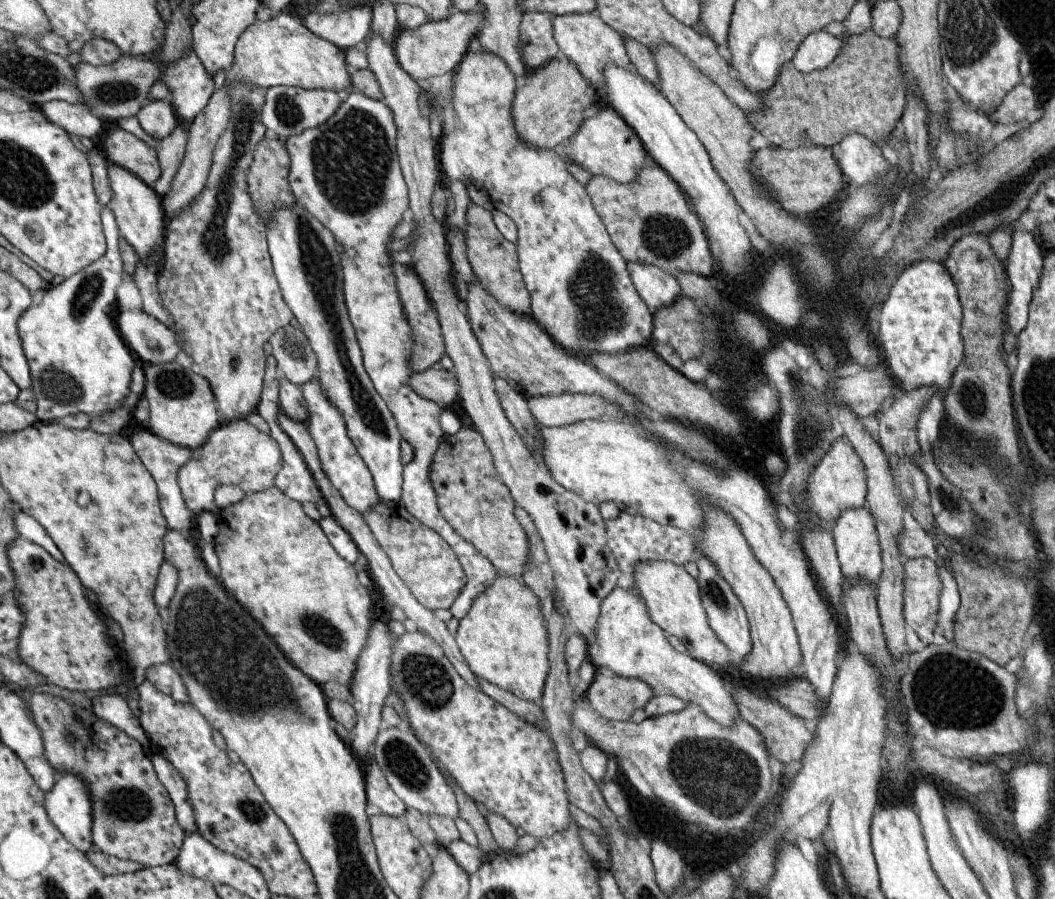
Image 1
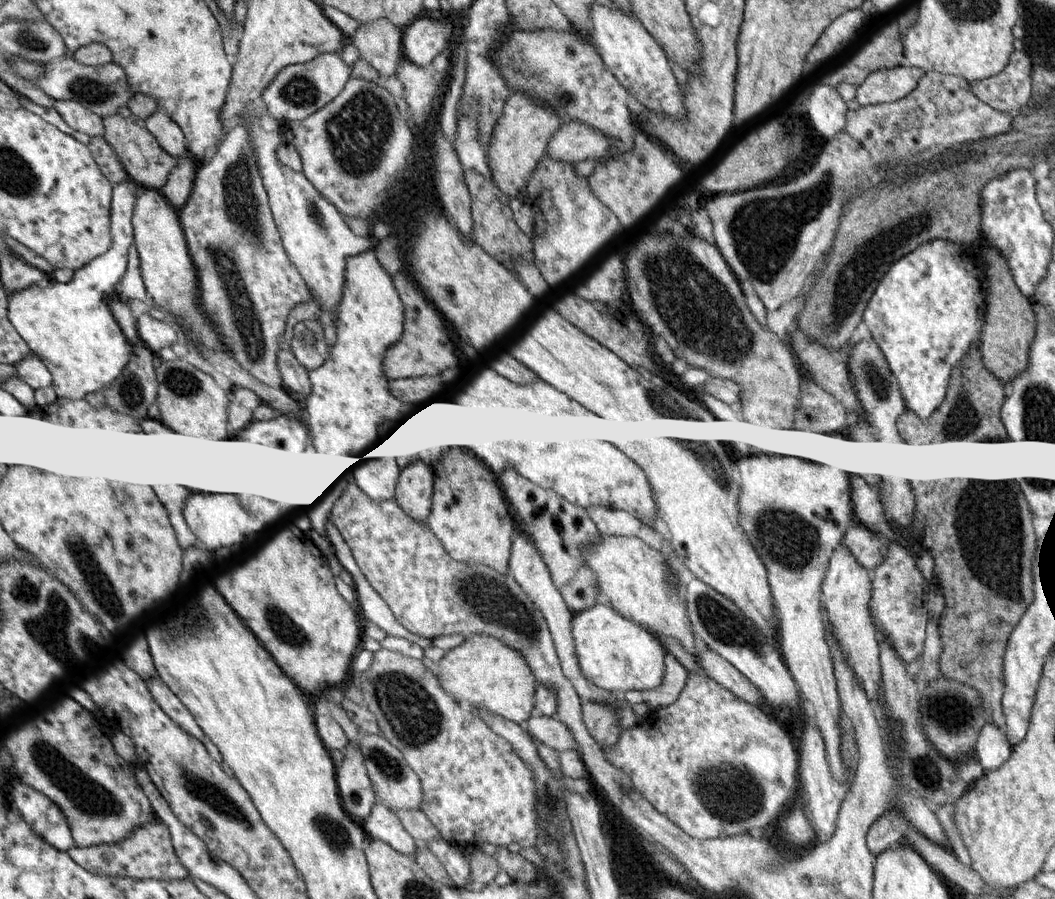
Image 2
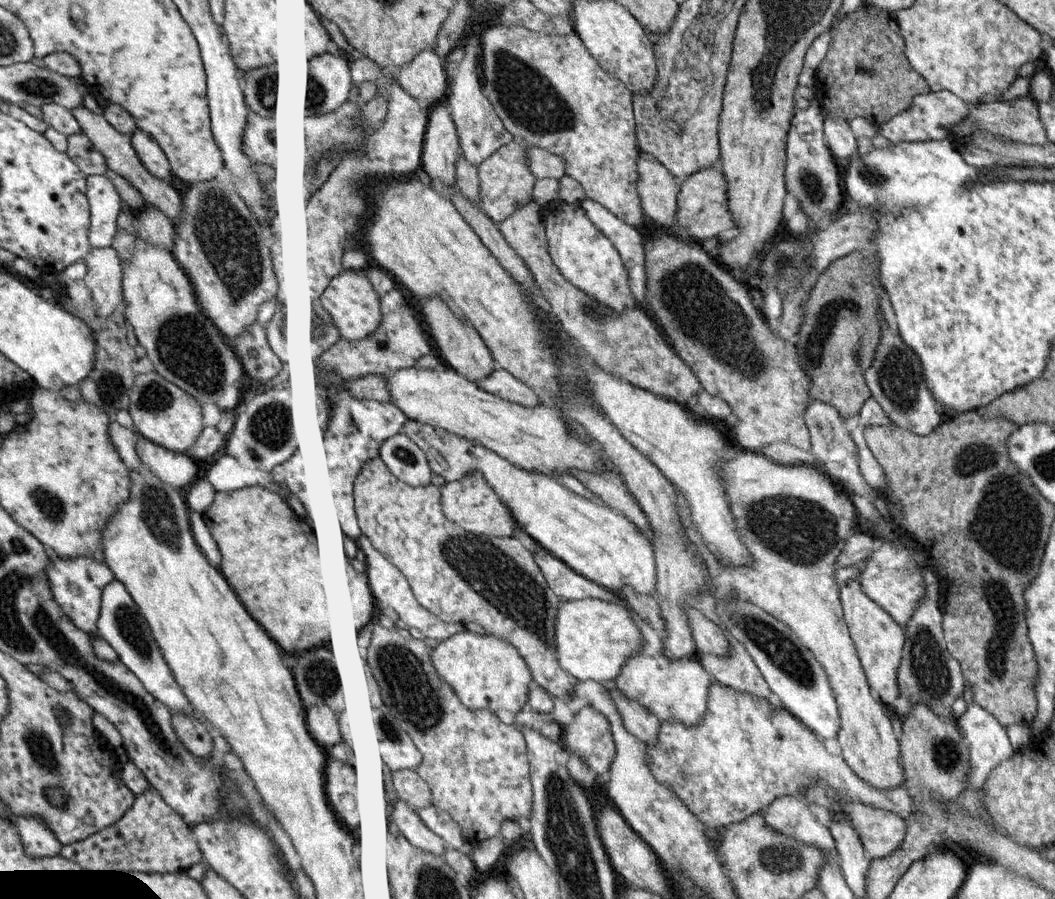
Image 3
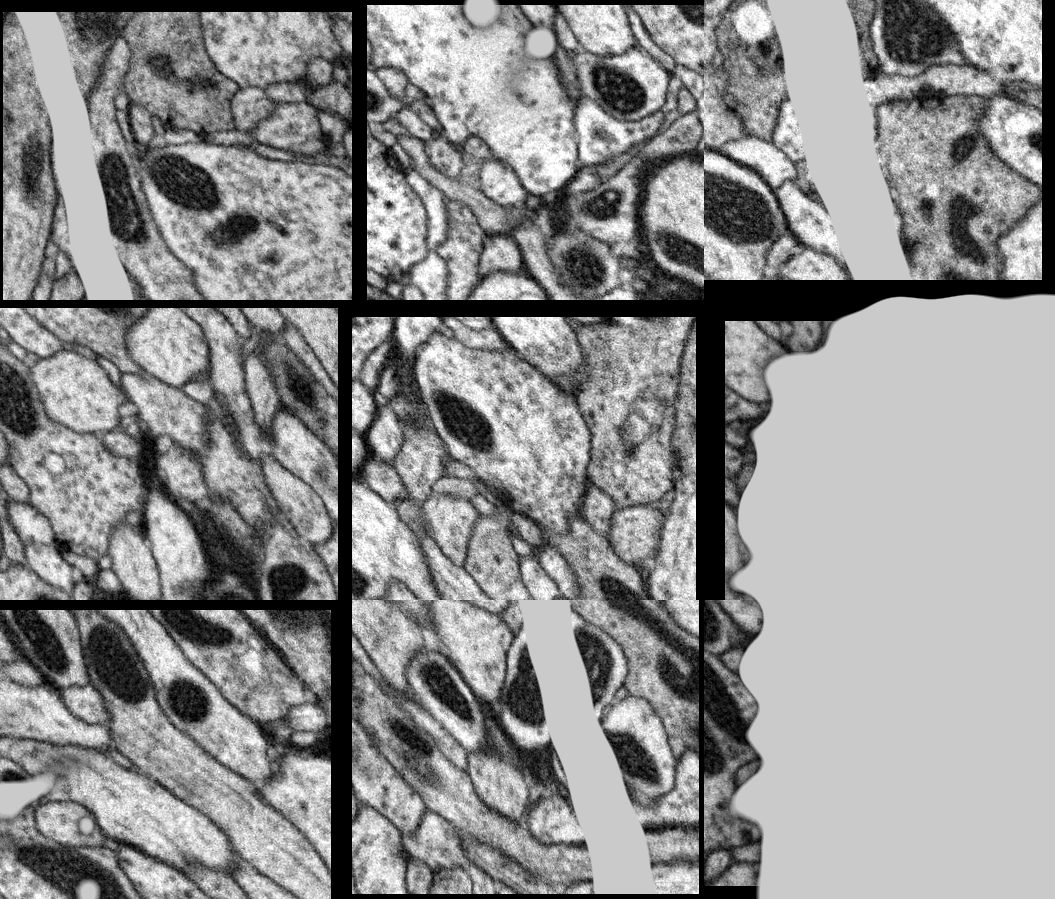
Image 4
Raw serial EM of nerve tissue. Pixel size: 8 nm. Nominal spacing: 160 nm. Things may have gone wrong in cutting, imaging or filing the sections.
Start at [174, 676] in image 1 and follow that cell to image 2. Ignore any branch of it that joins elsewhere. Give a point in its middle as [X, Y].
[163, 694]

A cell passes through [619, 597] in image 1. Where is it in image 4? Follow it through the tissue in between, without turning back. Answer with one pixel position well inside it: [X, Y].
[167, 345]

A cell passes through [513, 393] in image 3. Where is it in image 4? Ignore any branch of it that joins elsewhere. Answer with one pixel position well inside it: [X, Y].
[84, 701]

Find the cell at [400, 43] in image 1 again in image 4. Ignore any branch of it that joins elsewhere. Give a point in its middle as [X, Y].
[356, 409]

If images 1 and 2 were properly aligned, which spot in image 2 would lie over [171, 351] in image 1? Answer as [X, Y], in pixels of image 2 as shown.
[180, 346]

